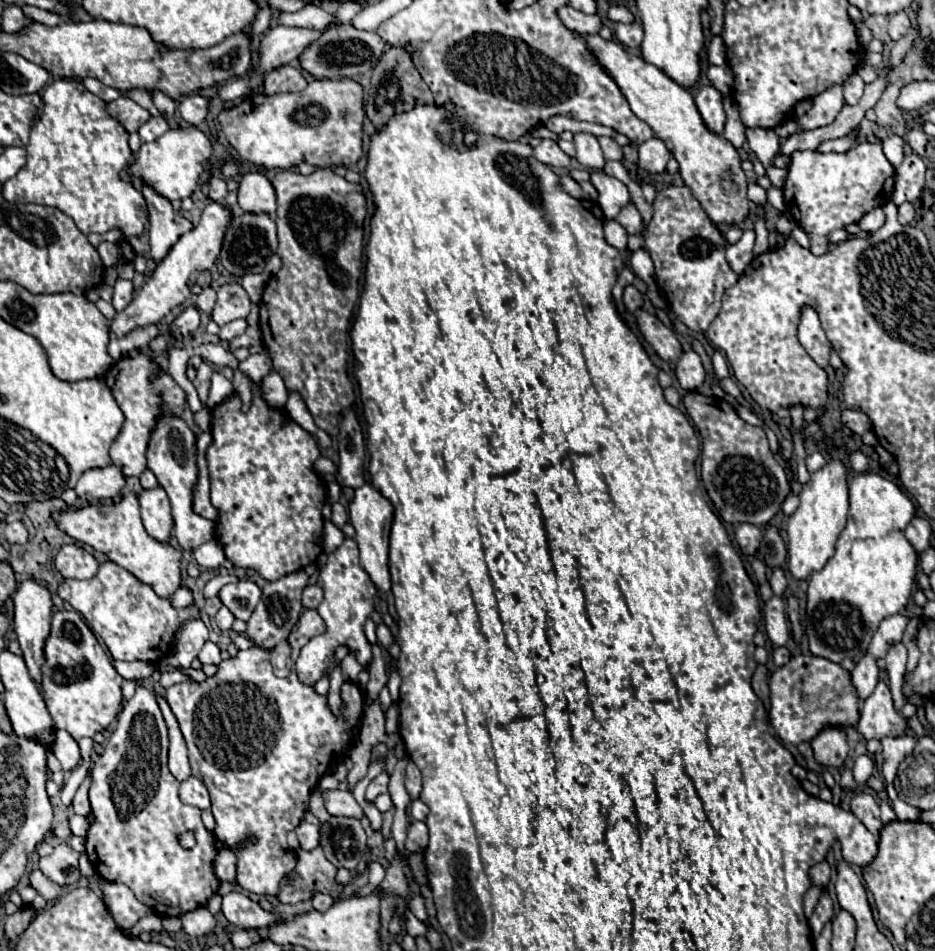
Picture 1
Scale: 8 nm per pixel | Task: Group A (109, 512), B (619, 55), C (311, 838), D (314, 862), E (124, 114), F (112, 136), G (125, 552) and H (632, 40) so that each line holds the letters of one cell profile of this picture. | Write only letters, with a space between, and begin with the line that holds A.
A G
B
C
D
E
F
H

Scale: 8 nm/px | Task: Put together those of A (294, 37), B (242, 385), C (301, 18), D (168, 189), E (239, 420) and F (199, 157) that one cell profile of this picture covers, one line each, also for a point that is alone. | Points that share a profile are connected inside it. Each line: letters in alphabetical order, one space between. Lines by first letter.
A
B
C
D F
E

